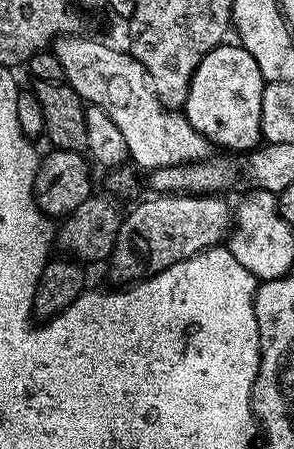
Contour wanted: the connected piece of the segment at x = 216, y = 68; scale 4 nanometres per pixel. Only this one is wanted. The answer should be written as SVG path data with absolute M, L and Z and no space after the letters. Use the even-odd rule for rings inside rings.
M223 42L211 50L199 62L193 72L189 93L185 99L184 116L190 126L206 137L210 145L228 150L233 154L244 154L260 145L261 110L263 108L263 90L267 81L259 70L259 62L251 58L240 43Z

